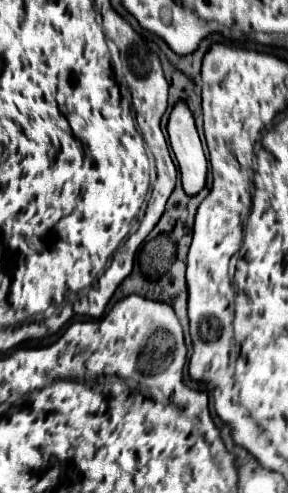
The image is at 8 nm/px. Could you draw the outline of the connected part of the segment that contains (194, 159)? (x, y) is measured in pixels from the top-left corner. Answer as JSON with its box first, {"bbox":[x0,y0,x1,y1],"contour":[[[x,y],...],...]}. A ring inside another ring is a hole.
{"bbox":[167,100,207,196],"contour":[[[179,100],[173,106],[167,124],[167,134],[169,134],[169,144],[177,158],[183,190],[189,196],[195,196],[205,186],[207,180],[207,158],[195,128],[193,114],[185,100]]]}

